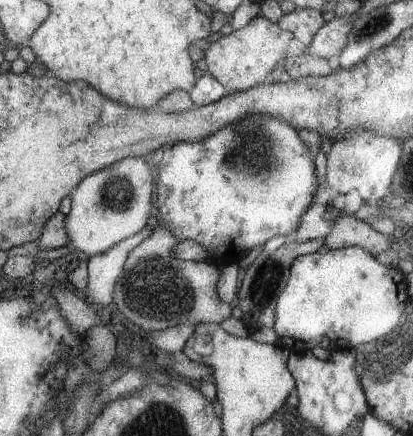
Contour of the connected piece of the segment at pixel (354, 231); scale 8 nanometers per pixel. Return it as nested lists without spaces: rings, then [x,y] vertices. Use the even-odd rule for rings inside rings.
[[[345,214],[344,217],[336,217],[332,221],[329,231],[330,232],[323,238],[322,243],[322,250],[325,251],[357,246],[361,249],[365,249],[365,251],[371,255],[377,255],[389,247],[395,247],[392,231],[389,231],[388,233],[384,231],[379,233],[373,230],[368,222],[361,221],[356,217],[353,217],[352,214]]]

